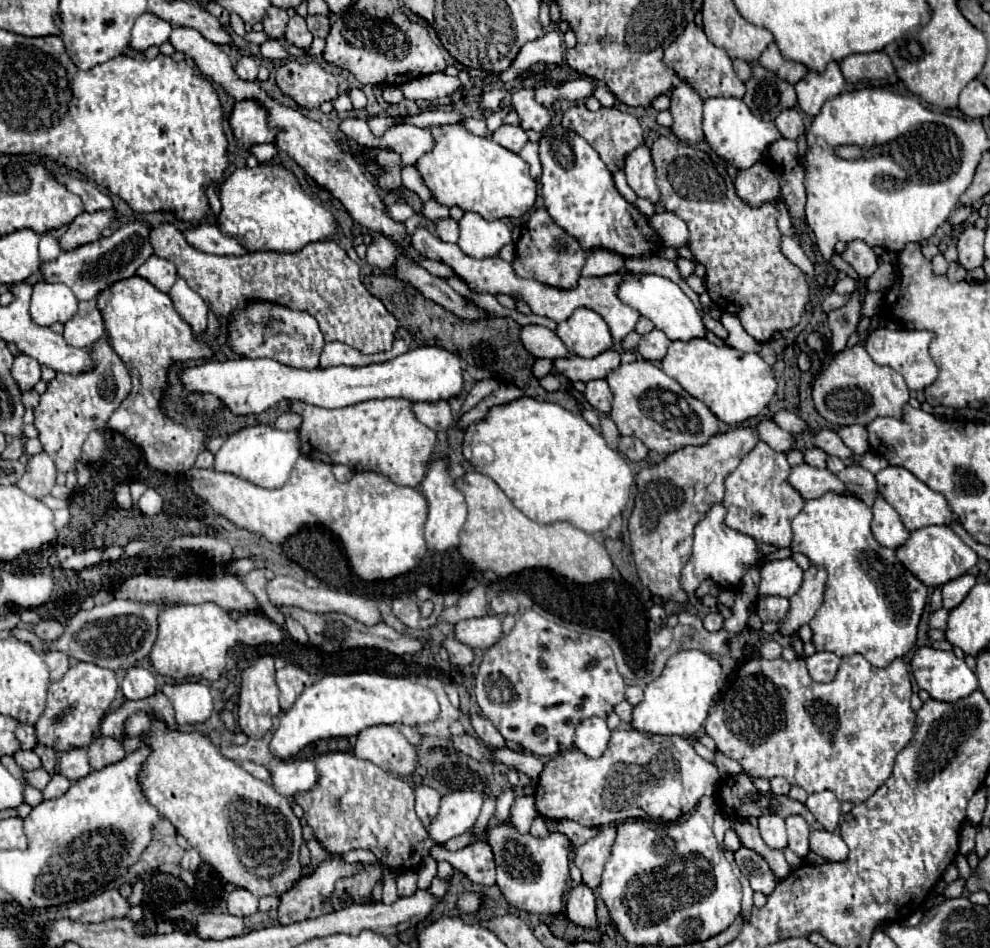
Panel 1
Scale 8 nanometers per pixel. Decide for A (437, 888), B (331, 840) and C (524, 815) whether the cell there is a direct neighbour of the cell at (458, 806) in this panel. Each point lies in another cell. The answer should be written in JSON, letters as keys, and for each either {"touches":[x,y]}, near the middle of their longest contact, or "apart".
{"A":"apart","B":{"touches":[447,840]},"C":"apart"}

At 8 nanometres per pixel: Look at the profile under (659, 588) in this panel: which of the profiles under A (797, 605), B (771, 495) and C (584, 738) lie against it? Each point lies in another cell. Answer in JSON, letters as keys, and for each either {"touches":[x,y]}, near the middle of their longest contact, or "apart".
{"A":"apart","B":{"touches":[735,468]},"C":"apart"}

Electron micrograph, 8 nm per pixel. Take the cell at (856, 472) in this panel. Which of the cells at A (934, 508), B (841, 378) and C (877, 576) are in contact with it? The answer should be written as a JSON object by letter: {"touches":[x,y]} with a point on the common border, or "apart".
{"A":{"touches":[876,484]},"B":"apart","C":{"touches":[859,497]}}

